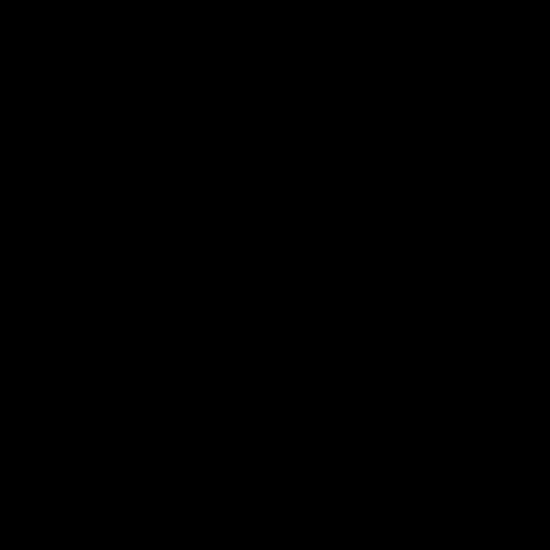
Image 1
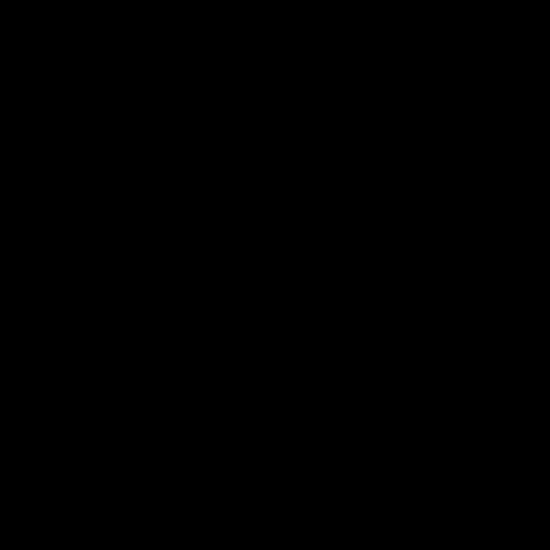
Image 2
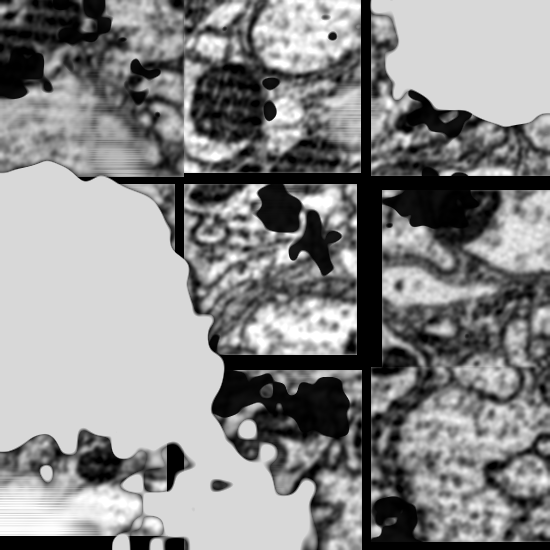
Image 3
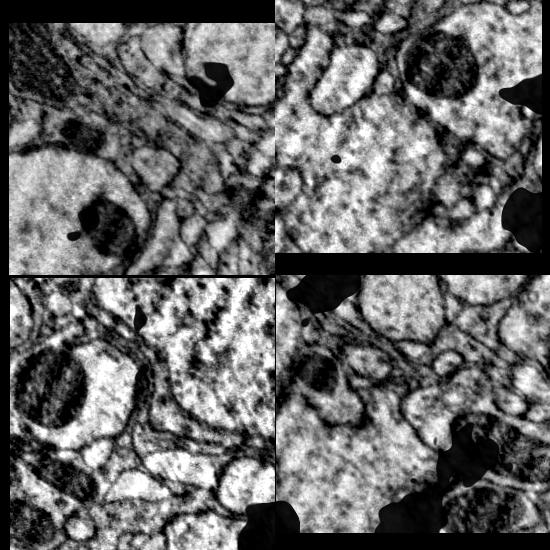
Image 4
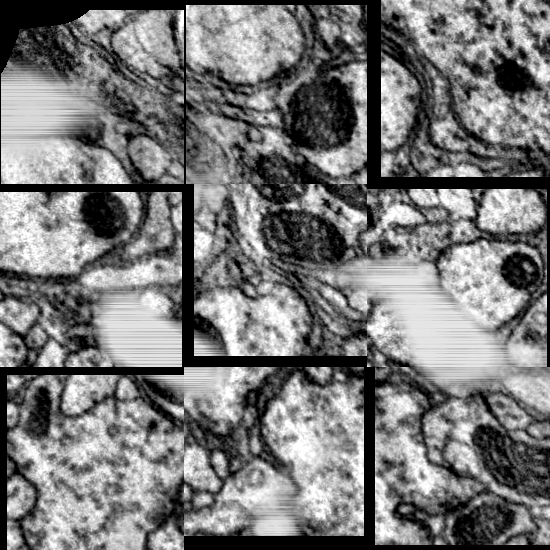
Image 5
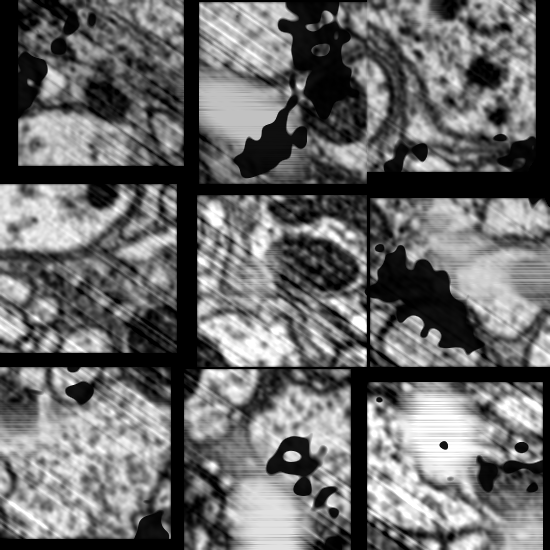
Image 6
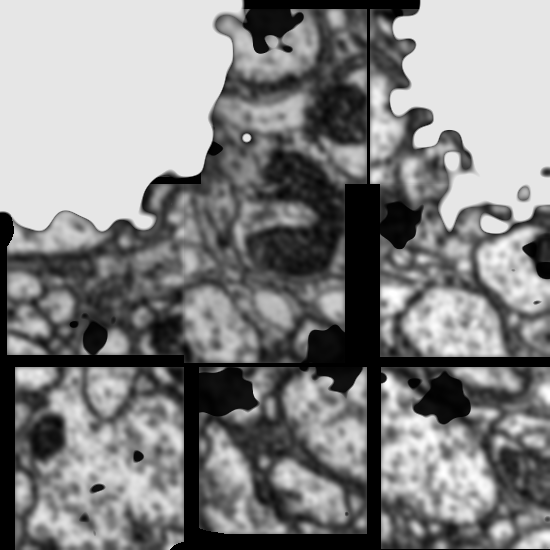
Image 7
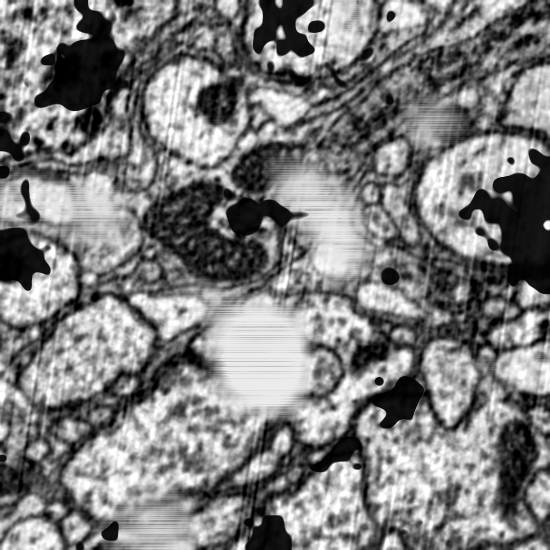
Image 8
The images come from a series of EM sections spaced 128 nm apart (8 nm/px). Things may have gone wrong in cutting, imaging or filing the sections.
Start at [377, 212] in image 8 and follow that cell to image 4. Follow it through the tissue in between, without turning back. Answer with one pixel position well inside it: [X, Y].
[193, 227]

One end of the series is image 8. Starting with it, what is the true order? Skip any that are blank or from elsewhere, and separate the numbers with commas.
8, 7, 6, 5, 4, 3

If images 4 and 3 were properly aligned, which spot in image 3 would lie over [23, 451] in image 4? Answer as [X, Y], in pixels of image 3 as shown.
[254, 163]

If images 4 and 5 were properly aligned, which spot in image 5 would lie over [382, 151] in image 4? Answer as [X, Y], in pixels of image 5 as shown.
[122, 456]

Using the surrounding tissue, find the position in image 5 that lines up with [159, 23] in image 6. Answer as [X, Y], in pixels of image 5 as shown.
[141, 50]

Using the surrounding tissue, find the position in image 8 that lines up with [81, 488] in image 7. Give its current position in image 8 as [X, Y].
[482, 488]

